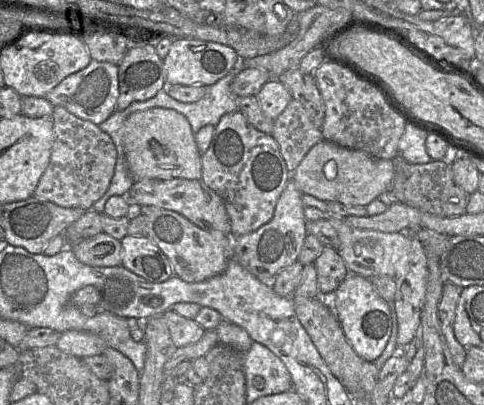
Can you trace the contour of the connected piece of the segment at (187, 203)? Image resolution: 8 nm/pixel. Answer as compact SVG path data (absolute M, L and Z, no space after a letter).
M174 178L170 180L135 181L127 193L128 204L139 204L143 208L160 207L175 211L206 231L219 231L231 236L231 223L223 200L204 185L202 180Z

